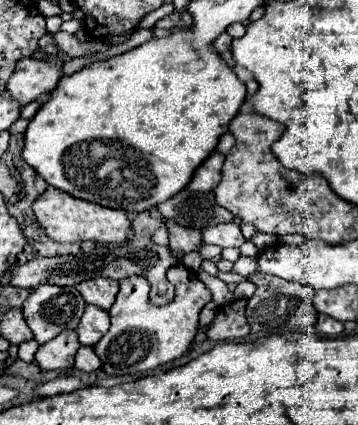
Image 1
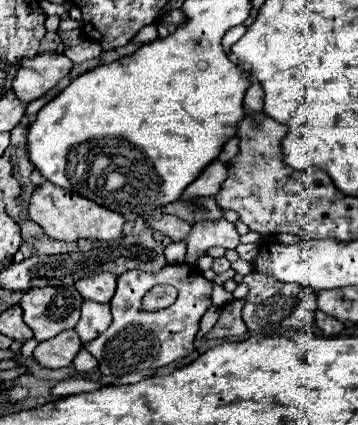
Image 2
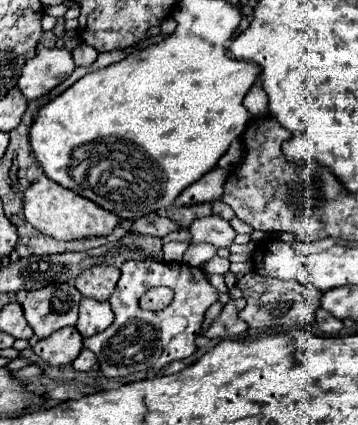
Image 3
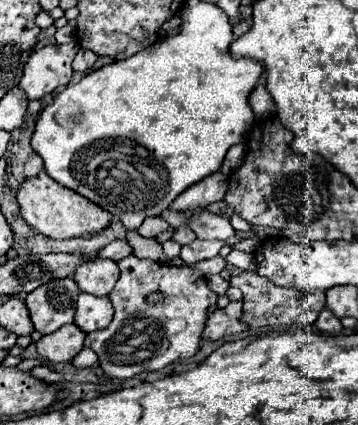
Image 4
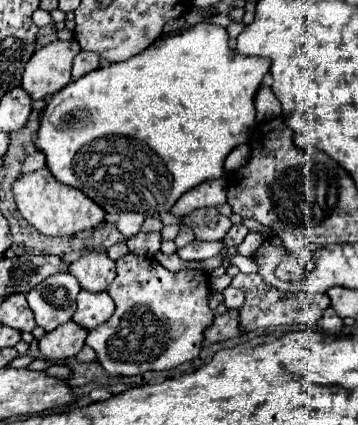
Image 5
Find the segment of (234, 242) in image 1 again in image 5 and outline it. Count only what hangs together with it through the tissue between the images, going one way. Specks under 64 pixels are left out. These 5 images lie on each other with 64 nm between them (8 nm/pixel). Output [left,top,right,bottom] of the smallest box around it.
[182,208,232,240]

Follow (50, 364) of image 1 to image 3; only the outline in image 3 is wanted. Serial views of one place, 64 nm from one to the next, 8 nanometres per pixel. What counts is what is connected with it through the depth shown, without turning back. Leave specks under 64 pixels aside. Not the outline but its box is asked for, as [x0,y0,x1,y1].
[34,328,82,366]

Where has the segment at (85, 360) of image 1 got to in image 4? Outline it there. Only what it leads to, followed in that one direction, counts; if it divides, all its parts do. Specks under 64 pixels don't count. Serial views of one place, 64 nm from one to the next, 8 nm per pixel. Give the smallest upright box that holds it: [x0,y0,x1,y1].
[72,348,98,368]

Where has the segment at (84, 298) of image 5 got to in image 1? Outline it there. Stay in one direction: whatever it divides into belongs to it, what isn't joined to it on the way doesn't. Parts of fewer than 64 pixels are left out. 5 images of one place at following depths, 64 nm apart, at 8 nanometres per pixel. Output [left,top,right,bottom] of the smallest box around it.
[76,306,110,346]

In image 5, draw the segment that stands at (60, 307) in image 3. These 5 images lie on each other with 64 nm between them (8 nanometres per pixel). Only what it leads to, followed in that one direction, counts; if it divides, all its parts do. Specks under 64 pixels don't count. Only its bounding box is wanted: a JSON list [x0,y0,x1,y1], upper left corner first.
[26,272,80,332]

